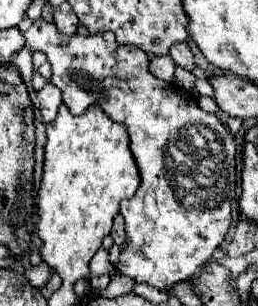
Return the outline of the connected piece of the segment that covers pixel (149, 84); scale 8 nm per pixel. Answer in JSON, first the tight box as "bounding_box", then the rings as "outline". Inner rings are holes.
{"bounding_box":[23,17,235,289],"outline":[[[41,17],[33,21],[33,25],[23,33],[25,37],[25,47],[29,47],[31,51],[41,51],[47,55],[51,67],[53,67],[53,77],[51,77],[51,83],[63,91],[61,97],[63,97],[63,103],[65,107],[73,113],[73,115],[81,115],[89,105],[99,105],[115,123],[121,123],[127,127],[127,133],[129,133],[129,147],[131,147],[131,153],[133,153],[133,159],[137,163],[137,169],[139,169],[139,175],[141,175],[141,185],[137,189],[137,193],[123,201],[121,203],[121,213],[125,217],[125,235],[127,235],[127,241],[125,241],[125,247],[121,247],[121,253],[119,253],[119,263],[117,263],[117,271],[135,279],[135,283],[147,283],[151,287],[157,287],[157,289],[169,289],[173,287],[175,283],[181,283],[181,281],[189,281],[213,255],[213,251],[221,245],[229,225],[231,225],[231,201],[235,197],[235,139],[229,135],[229,129],[211,113],[205,113],[197,101],[185,93],[183,89],[179,87],[173,87],[171,83],[167,81],[161,81],[157,77],[153,77],[149,73],[149,67],[147,67],[147,55],[145,51],[133,47],[133,45],[119,45],[115,41],[115,35],[109,33],[109,31],[99,31],[95,35],[61,35],[55,27],[55,23],[47,23],[43,21]]]}

